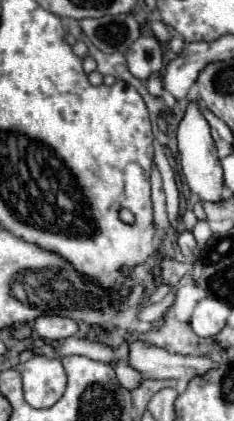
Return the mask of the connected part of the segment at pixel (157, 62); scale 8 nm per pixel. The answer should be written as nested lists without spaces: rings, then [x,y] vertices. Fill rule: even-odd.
[[[140,35],[132,47],[126,53],[128,59],[128,69],[134,77],[146,81],[152,73],[162,71],[162,47],[156,41],[156,37],[150,35]]]

